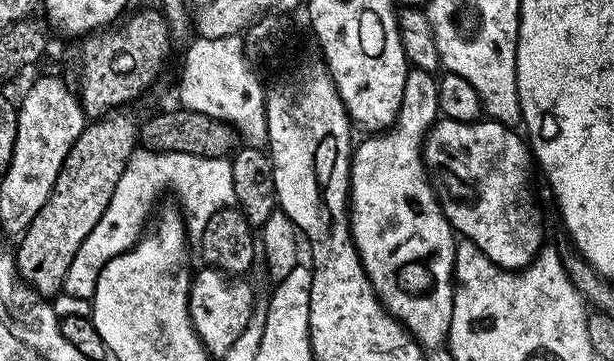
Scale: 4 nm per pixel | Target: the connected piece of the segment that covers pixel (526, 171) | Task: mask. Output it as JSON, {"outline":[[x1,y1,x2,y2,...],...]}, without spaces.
{"outline":[[440,118,427,132,421,154,441,209,451,223,451,230,462,236,466,242,477,245,477,249,491,263,496,263,505,271,521,271,528,267,539,254,545,240,543,215,539,212,539,203,535,200,534,193,531,192,533,156,524,136,518,130,494,121,462,123]]}

